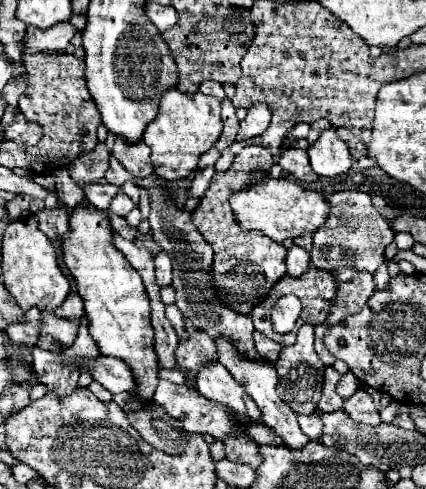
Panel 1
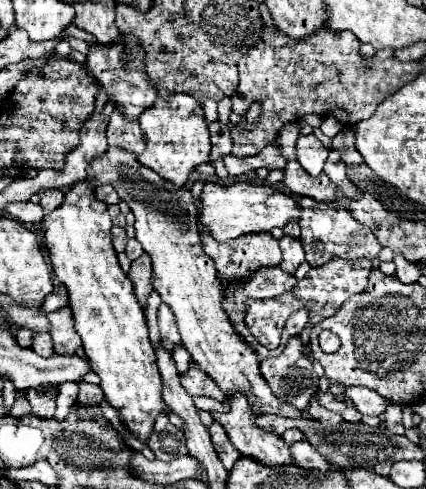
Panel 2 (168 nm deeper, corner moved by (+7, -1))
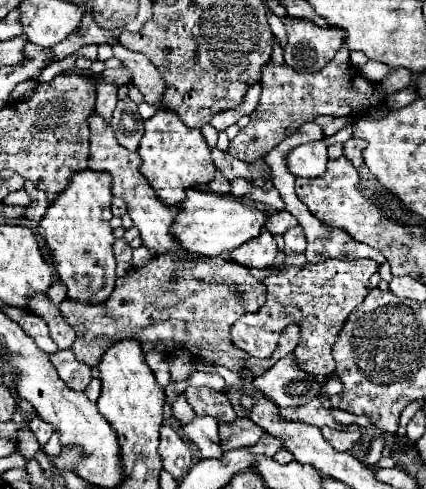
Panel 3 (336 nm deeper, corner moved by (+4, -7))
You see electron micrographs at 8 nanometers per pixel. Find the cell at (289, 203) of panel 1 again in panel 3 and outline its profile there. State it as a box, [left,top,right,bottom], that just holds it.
[170,189,266,255]

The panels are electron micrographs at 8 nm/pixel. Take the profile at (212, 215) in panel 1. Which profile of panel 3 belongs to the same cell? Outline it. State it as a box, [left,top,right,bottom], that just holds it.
[230,227,278,269]

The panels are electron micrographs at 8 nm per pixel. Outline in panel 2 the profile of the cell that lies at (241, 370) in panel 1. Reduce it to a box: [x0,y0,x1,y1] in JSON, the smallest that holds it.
[289,439,329,473]

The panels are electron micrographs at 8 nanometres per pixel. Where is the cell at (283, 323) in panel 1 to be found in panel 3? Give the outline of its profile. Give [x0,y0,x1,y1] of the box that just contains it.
[232,258,378,377]

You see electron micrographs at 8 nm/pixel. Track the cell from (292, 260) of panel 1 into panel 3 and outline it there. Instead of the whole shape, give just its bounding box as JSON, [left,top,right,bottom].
[284,225,306,257]

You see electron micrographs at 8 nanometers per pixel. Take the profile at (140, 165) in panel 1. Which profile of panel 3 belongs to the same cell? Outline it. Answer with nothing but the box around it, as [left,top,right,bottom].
[110,97,144,151]

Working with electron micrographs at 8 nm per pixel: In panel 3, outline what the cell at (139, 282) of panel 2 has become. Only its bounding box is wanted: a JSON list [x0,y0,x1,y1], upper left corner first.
[60,253,300,377]

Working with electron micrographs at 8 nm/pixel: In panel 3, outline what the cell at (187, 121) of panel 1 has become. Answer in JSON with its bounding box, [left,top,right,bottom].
[138,109,216,207]

